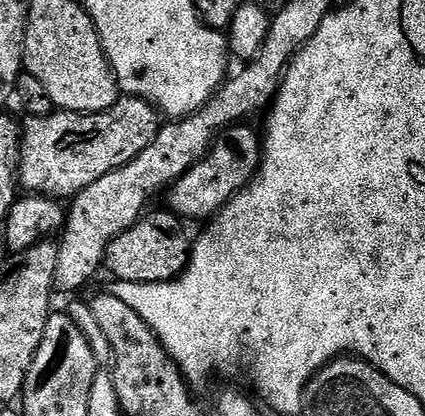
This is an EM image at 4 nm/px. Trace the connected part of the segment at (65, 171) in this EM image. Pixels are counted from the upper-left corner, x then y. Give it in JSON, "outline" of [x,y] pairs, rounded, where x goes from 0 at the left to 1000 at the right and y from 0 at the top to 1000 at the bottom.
{"outline":[[[292,228],[245,269],[127,264],[111,279],[71,281],[45,329],[42,440],[66,464],[122,476],[174,476],[228,428],[294,399],[374,320],[379,279],[362,250],[325,231]]]}

